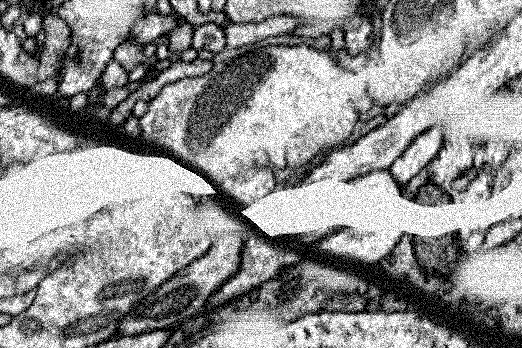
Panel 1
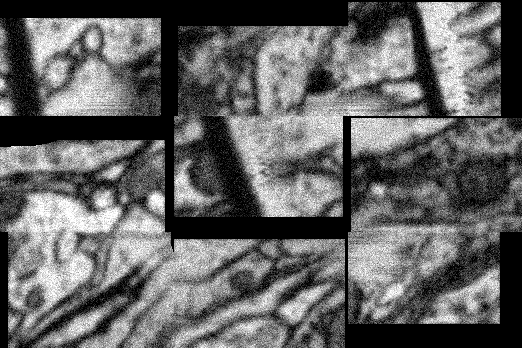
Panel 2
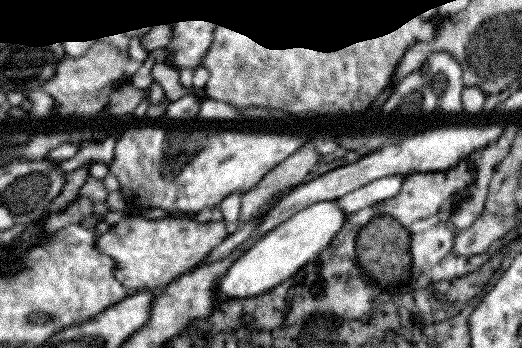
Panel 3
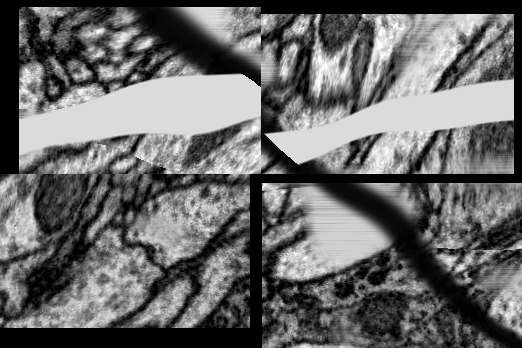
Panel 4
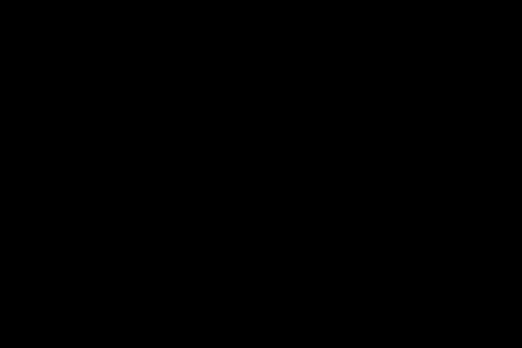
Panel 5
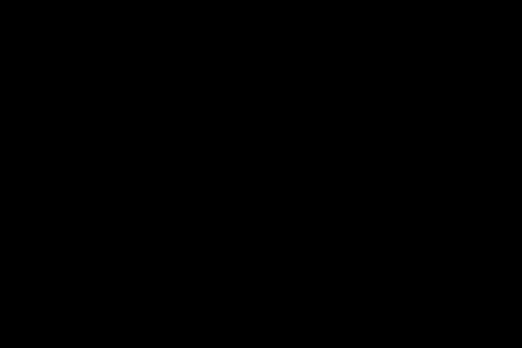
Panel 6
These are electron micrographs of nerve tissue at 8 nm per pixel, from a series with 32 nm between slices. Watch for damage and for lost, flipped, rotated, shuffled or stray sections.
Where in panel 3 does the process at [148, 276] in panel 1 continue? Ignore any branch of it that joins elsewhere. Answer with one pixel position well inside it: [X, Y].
[69, 278]

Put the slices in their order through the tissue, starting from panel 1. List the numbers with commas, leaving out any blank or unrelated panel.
1, 3, 4, 2

